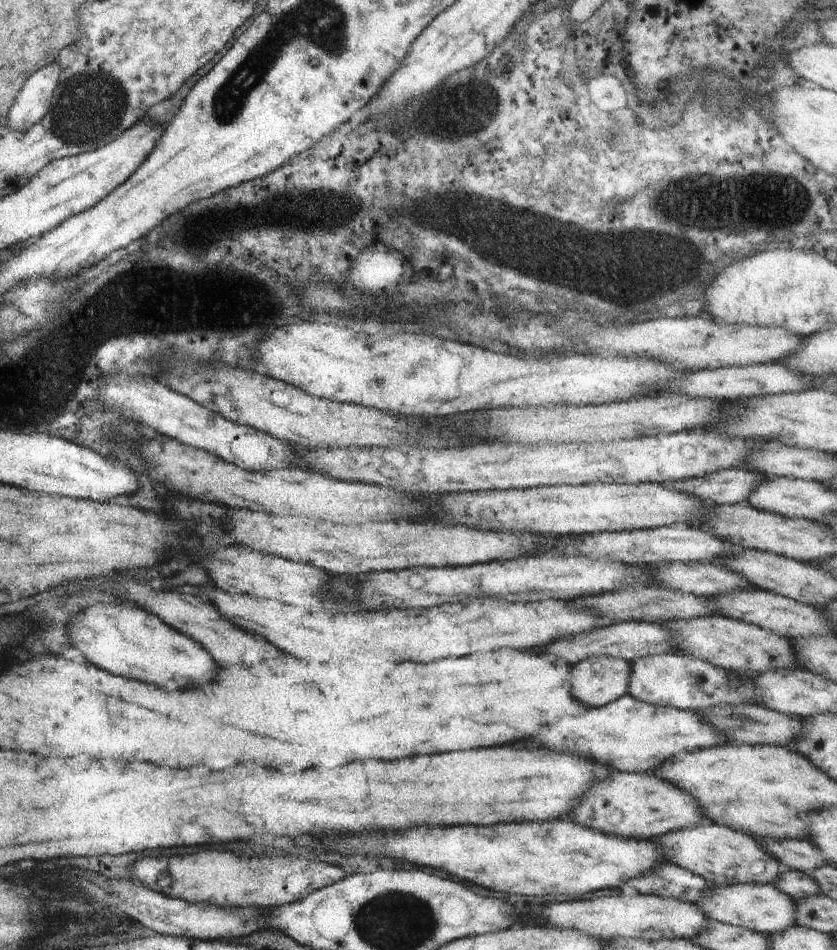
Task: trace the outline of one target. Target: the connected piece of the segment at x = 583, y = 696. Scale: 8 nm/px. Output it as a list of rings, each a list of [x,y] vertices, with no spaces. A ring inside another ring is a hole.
[[[591,656],[570,668],[570,694],[586,707],[598,708],[627,694],[631,673],[628,661]]]

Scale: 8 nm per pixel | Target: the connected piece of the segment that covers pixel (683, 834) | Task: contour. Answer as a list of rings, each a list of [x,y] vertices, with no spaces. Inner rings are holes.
[[[706,818],[696,826],[688,825],[660,835],[653,842],[668,862],[704,877],[712,887],[752,883],[772,885],[774,879],[787,868],[772,858],[753,836],[712,823]]]

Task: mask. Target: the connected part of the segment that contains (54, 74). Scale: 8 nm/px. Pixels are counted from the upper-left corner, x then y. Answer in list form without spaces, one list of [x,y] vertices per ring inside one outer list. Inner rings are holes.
[[[48,66],[36,72],[36,76],[28,80],[28,88],[20,92],[20,100],[16,100],[16,108],[12,108],[12,116],[6,123],[16,130],[28,130],[34,124],[39,124],[51,111],[61,78],[56,66]]]

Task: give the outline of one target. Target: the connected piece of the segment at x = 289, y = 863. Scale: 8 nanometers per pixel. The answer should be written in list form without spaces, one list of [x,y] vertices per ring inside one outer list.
[[[194,852],[184,856],[158,856],[158,858],[142,858],[132,864],[130,872],[134,880],[140,880],[146,888],[173,899],[182,899],[189,903],[208,903],[222,908],[244,908],[260,906],[260,908],[278,908],[283,904],[292,904],[306,898],[311,892],[336,883],[346,876],[344,870],[332,865],[334,857],[326,857],[319,861],[294,856],[272,856],[272,858],[240,858],[232,852]]]

